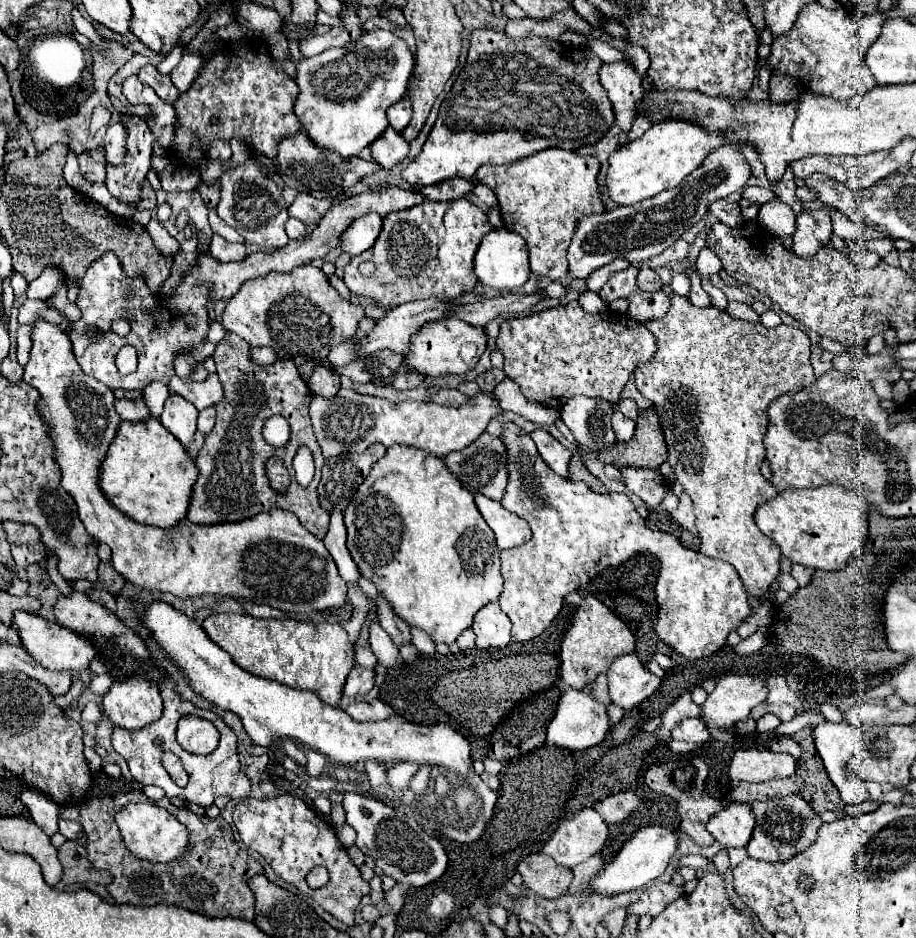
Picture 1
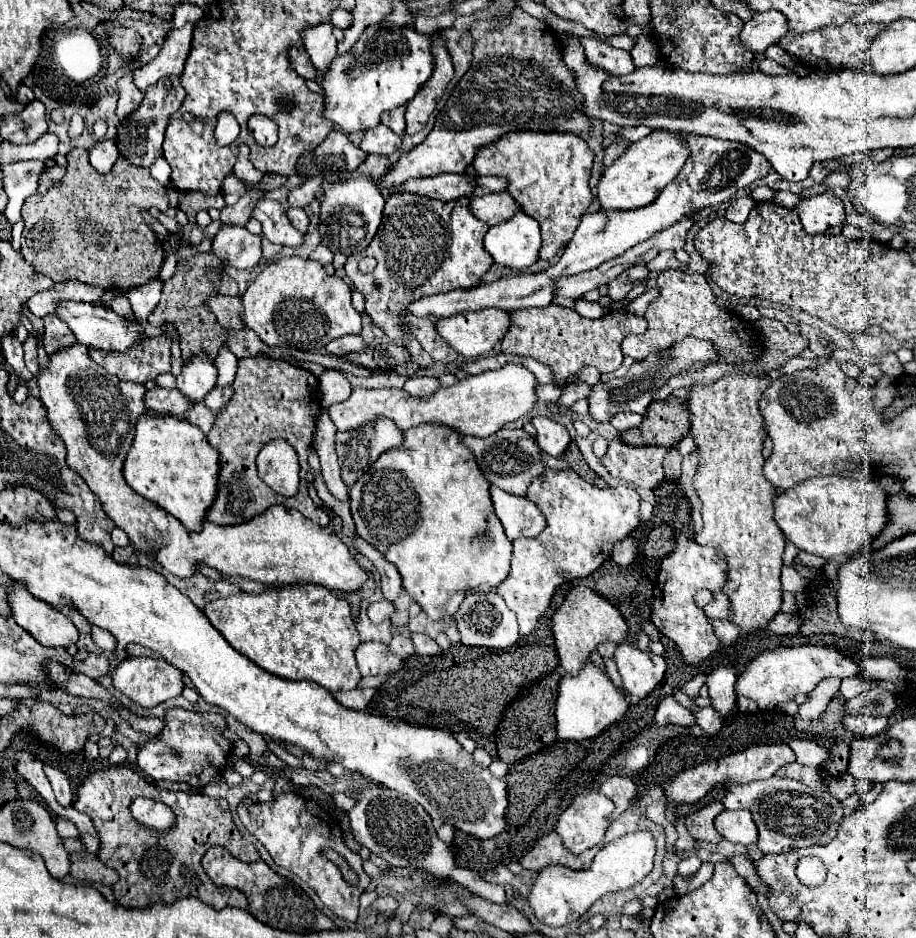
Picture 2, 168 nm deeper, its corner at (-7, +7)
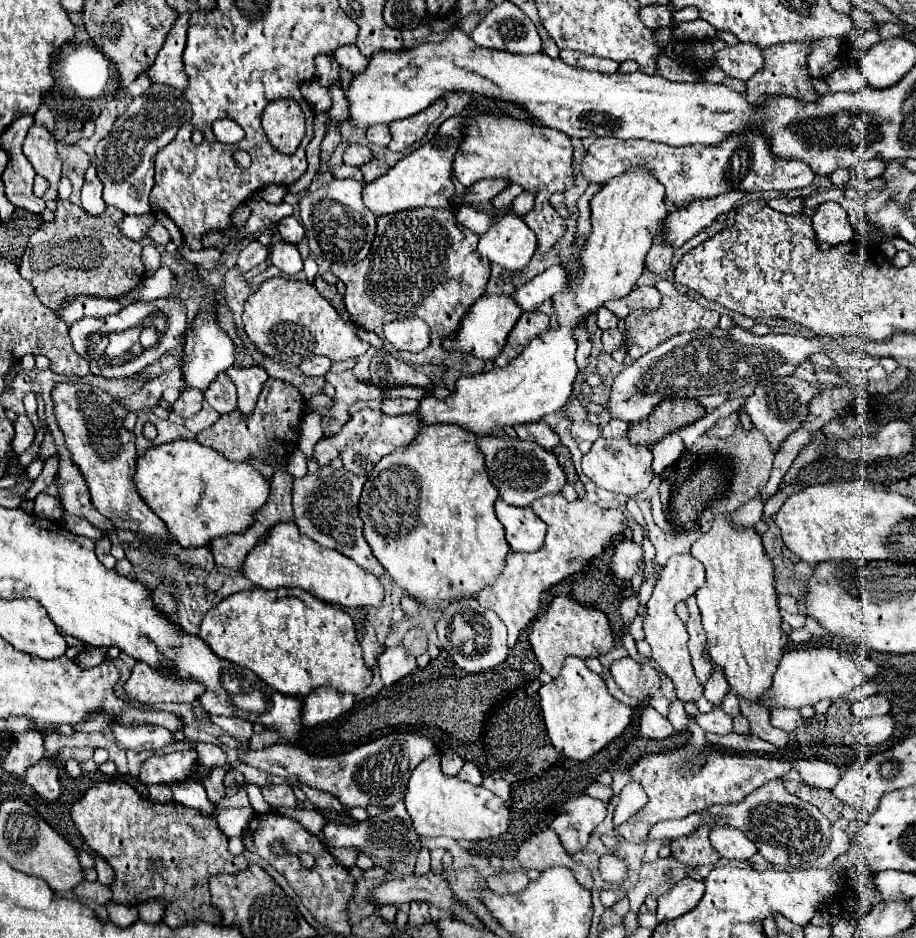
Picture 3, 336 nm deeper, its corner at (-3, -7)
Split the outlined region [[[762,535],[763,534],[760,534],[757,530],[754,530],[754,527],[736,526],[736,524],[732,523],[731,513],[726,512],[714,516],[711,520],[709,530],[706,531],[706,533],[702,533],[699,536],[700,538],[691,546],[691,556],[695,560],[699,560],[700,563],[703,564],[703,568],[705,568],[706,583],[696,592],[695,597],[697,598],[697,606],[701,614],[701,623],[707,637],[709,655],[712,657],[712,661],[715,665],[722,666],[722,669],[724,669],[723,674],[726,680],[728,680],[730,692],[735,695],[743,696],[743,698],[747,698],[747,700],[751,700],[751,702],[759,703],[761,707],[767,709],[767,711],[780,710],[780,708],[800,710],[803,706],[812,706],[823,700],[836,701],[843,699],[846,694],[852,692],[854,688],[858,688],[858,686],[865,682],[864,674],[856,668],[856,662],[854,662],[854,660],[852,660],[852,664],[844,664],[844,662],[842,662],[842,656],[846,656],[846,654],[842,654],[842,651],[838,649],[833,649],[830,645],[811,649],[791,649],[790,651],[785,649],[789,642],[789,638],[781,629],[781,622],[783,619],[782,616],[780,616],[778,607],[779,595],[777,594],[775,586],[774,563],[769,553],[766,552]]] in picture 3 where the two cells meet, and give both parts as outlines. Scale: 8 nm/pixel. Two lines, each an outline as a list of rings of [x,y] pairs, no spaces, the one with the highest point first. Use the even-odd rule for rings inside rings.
[[[720,513],[712,518],[709,530],[702,533],[693,544],[691,556],[705,568],[706,583],[696,592],[701,623],[707,637],[707,646],[712,661],[722,666],[730,692],[759,703],[759,697],[770,688],[771,680],[785,647],[788,635],[782,631],[775,586],[774,563],[764,546],[762,535],[754,527],[741,527],[732,523],[731,513]]]
[[[832,647],[811,649],[791,649],[783,653],[775,669],[770,688],[759,697],[759,704],[767,711],[783,709],[800,710],[803,706],[812,706],[823,700],[836,701],[858,688],[864,681],[864,674],[856,668],[856,662],[844,664],[842,651]]]

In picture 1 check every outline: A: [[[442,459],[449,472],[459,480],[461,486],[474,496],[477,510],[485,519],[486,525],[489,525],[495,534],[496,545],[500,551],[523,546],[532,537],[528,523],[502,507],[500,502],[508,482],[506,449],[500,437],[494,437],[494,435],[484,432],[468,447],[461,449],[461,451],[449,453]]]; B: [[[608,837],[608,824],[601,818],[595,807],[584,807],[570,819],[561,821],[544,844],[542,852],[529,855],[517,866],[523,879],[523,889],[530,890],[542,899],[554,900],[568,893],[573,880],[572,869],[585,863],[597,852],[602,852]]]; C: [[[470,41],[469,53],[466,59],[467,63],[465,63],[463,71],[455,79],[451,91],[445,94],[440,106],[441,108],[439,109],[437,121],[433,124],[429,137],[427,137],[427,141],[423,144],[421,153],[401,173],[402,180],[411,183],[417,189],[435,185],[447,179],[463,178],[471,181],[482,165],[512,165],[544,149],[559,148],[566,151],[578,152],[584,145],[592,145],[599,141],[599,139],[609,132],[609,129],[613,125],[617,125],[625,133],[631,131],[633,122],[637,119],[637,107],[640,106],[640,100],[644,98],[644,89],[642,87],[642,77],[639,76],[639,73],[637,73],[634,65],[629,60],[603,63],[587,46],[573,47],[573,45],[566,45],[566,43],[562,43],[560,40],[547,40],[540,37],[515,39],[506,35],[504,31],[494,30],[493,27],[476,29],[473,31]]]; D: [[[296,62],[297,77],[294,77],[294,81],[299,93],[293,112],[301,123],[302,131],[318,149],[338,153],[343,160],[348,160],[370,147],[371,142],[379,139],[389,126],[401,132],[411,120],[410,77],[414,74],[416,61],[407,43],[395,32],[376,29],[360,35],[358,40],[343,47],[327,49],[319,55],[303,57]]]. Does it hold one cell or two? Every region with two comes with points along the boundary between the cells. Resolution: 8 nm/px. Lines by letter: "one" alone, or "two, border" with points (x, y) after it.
A: two, border (474, 496), (480, 492), (499, 501)
B: two, border (542, 851), (561, 866), (566, 866), (571, 870)
C: two, border (603, 63), (598, 68), (598, 79), (612, 105), (616, 124)
D: two, border (410, 83), (400, 99), (386, 109), (386, 119), (390, 125)

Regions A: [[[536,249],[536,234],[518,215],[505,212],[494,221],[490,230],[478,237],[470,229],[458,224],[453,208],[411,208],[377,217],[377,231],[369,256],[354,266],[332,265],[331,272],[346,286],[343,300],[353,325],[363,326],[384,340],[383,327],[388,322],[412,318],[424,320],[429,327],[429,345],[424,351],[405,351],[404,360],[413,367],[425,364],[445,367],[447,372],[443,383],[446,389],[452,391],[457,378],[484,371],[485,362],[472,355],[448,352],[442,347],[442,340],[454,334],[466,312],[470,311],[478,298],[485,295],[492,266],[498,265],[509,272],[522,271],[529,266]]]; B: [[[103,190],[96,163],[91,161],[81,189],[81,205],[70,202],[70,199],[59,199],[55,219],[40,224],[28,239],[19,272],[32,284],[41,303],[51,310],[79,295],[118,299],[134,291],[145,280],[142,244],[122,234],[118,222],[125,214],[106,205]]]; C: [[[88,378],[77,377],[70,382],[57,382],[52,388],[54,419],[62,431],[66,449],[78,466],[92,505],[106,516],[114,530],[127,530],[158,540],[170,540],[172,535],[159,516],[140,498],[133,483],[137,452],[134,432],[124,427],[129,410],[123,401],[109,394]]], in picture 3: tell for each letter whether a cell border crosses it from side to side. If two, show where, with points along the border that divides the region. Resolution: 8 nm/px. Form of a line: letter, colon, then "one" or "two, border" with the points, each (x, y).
A: two, border (479, 237), (476, 248), (492, 265)
B: two, border (107, 205), (98, 215), (91, 215), (83, 207), (80, 207)
C: one

